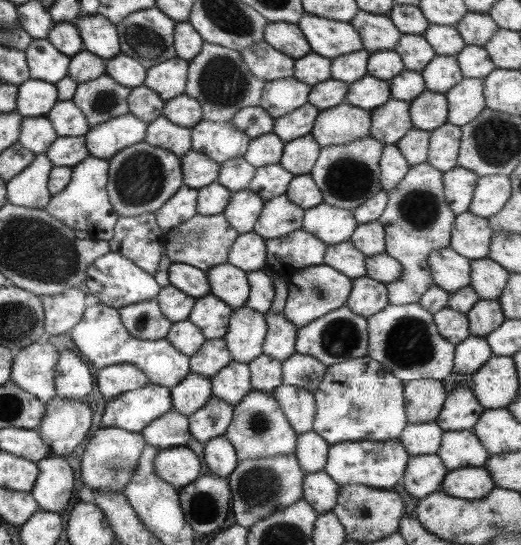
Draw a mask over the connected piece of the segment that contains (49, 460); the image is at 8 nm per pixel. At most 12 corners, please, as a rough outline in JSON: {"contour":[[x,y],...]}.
{"contour":[[53,455],[35,463],[29,493],[45,512],[64,510],[72,468]]}

